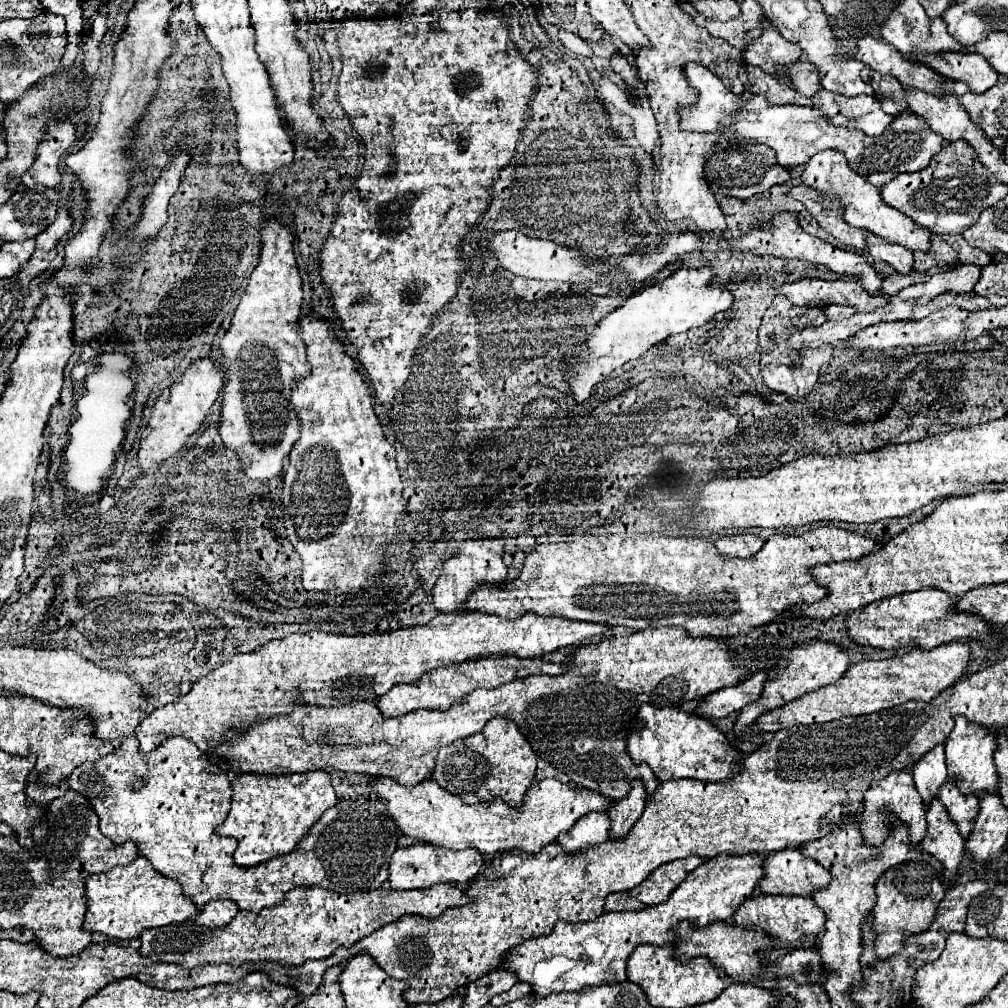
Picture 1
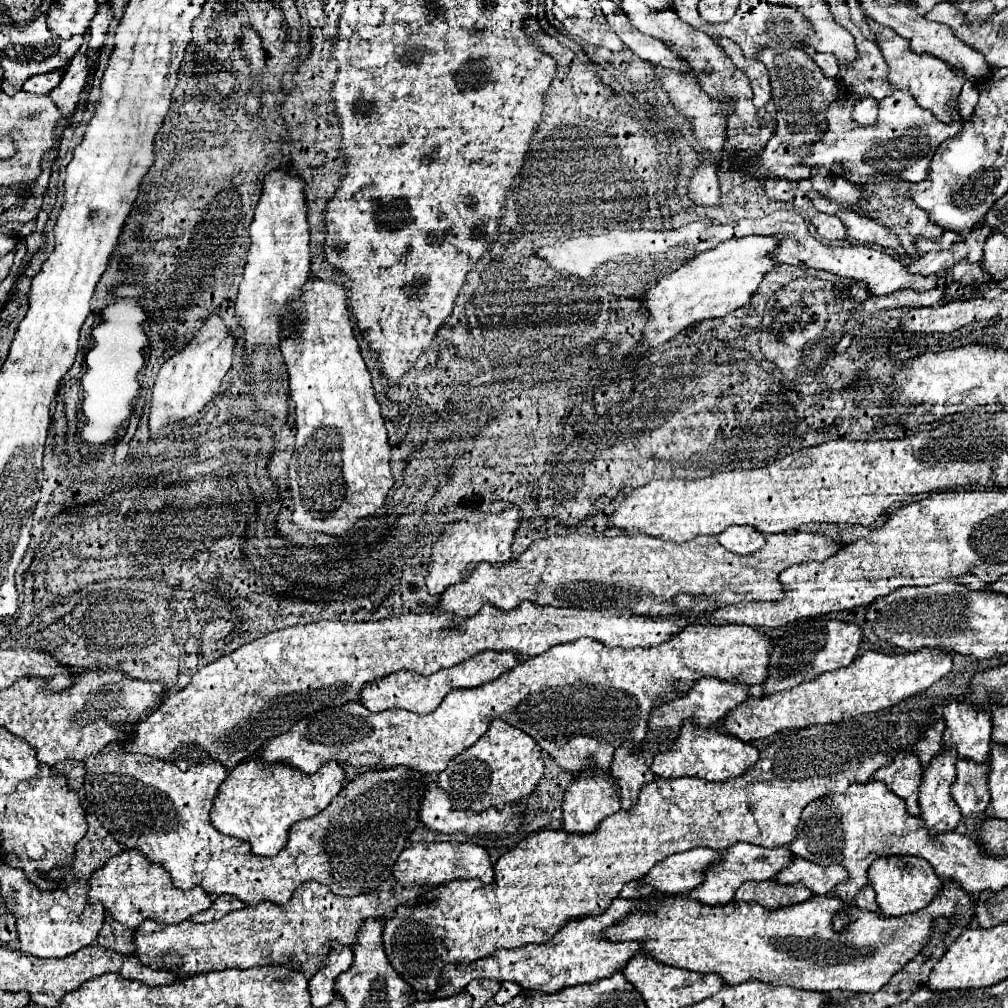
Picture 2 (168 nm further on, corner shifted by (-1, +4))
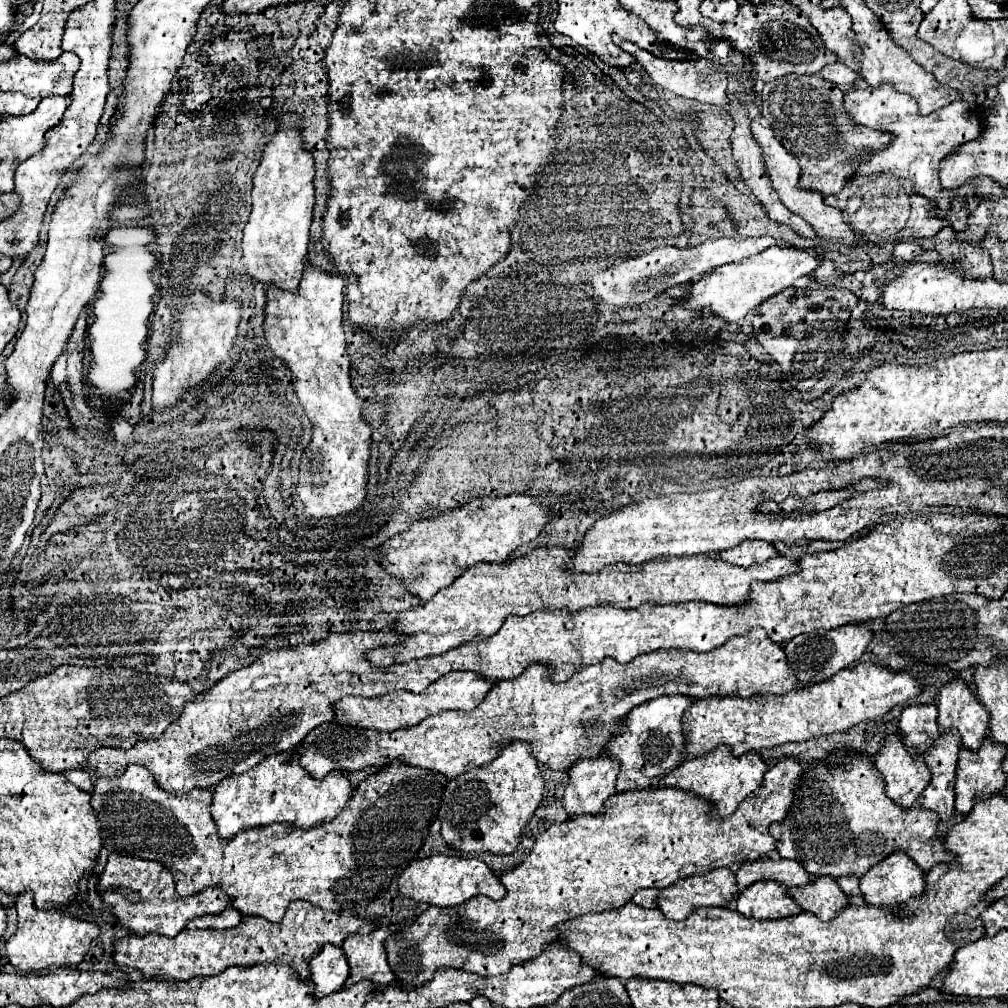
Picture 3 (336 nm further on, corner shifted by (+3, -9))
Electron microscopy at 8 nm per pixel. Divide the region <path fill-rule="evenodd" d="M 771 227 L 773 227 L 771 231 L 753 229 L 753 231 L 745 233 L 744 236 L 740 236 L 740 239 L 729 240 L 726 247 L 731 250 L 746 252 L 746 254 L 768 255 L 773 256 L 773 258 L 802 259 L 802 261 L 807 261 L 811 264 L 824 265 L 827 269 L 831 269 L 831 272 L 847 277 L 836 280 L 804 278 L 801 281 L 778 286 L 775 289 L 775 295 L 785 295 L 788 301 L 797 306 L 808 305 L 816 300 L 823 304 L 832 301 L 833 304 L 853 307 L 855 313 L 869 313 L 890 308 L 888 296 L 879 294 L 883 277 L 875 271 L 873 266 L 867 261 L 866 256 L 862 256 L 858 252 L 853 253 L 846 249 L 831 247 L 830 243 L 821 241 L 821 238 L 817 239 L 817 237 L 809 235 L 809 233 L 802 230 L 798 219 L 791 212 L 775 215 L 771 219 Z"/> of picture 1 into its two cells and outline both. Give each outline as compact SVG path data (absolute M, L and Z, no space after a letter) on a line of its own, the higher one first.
M791 212L775 215L771 219L771 227L773 227L771 231L753 229L753 231L745 233L744 236L740 236L740 239L729 240L726 247L731 250L746 252L746 254L768 255L773 256L773 258L802 259L802 261L807 261L811 264L824 265L824 267L831 269L831 272L835 272L835 274L860 280L860 284L862 284L865 292L868 292L869 295L879 294L883 277L875 271L873 266L867 261L866 256L862 256L858 252L853 253L846 249L831 247L830 243L821 241L821 238L817 239L817 237L809 235L809 233L802 230L798 219Z
M852 277L836 280L804 278L794 283L782 284L775 289L775 295L785 295L788 301L804 306L818 300L823 304L848 305L855 313L869 313L890 308L888 296L869 295L860 280Z

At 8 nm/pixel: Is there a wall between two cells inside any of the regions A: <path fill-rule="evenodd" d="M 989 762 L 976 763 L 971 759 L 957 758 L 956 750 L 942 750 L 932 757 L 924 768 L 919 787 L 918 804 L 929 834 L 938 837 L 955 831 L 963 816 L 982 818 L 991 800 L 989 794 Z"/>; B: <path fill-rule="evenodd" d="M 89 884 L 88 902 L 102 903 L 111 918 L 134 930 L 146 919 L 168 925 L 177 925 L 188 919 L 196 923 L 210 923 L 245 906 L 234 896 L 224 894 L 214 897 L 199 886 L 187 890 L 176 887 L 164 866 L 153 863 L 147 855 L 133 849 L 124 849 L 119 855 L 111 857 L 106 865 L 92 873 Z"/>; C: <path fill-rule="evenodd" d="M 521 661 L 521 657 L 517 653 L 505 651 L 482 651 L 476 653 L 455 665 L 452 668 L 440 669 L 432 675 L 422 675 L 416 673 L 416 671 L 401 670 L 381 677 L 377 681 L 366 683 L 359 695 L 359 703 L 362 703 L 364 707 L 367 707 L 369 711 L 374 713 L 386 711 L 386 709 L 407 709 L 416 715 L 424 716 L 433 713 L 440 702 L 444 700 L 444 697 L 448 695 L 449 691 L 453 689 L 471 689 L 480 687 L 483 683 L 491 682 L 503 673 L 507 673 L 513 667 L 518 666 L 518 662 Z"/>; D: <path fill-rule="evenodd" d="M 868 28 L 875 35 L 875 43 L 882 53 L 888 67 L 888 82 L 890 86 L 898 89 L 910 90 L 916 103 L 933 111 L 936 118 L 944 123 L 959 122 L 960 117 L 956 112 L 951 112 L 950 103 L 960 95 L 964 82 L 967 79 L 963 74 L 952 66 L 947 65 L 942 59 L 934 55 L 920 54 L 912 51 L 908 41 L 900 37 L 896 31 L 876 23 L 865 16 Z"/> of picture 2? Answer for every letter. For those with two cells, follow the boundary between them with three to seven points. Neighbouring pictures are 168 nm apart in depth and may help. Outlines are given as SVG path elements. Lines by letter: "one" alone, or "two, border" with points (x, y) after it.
A: two, border (957, 758), (954, 764), (956, 778), (951, 785), (950, 794), (963, 815)
B: two, border (214, 897), (207, 908), (195, 912), (189, 918)
C: one
D: one

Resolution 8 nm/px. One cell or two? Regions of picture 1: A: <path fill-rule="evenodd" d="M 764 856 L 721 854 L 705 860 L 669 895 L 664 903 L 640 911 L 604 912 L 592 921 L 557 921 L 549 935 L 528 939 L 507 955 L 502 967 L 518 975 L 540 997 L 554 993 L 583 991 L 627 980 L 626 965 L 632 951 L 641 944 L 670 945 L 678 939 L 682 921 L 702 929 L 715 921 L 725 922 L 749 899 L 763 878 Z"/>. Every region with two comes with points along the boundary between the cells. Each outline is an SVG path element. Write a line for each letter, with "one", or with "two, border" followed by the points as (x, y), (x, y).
A: one

